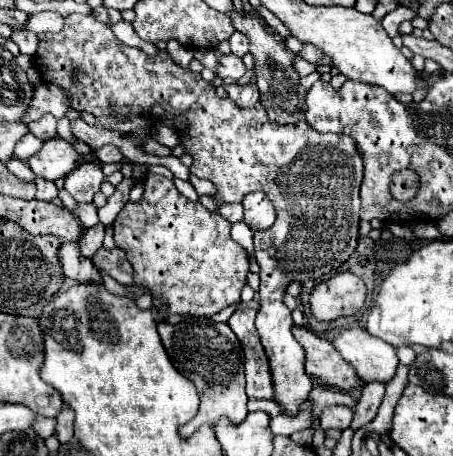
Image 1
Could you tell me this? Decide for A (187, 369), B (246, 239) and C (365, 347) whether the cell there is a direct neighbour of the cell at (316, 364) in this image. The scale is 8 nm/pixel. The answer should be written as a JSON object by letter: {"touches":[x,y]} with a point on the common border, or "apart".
{"A":"apart","B":"apart","C":{"touches":[346,360]}}

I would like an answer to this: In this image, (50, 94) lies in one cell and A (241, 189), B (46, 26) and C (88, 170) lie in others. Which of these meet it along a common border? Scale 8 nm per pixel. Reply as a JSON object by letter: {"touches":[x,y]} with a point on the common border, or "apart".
{"A":{"touches":[63,88]},"B":"apart","C":"apart"}

